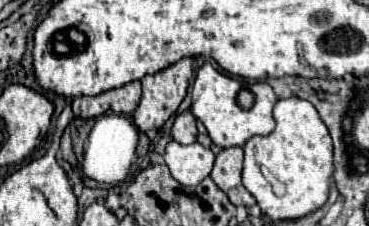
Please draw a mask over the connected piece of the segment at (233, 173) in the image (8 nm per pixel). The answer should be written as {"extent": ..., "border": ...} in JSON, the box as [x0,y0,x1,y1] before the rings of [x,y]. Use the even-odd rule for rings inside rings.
{"extent":[210,146,256,208],"border":[[[238,146],[220,150],[216,154],[216,162],[214,162],[210,178],[230,198],[230,202],[234,206],[252,208],[256,204],[256,200],[242,186],[242,178],[240,178],[242,176],[242,156],[244,156],[244,152]]]}

